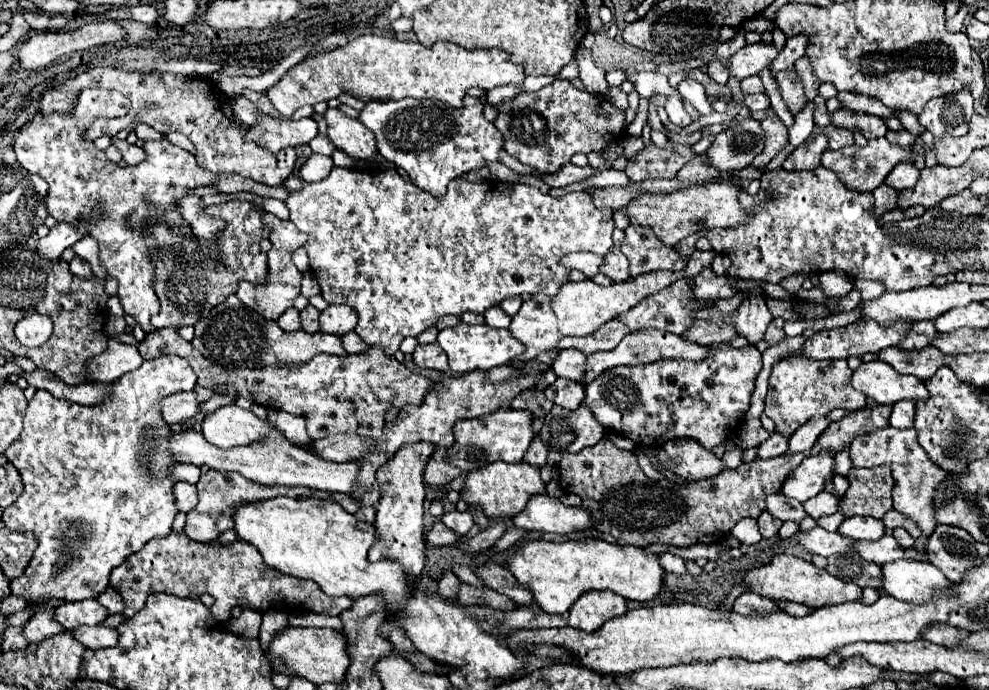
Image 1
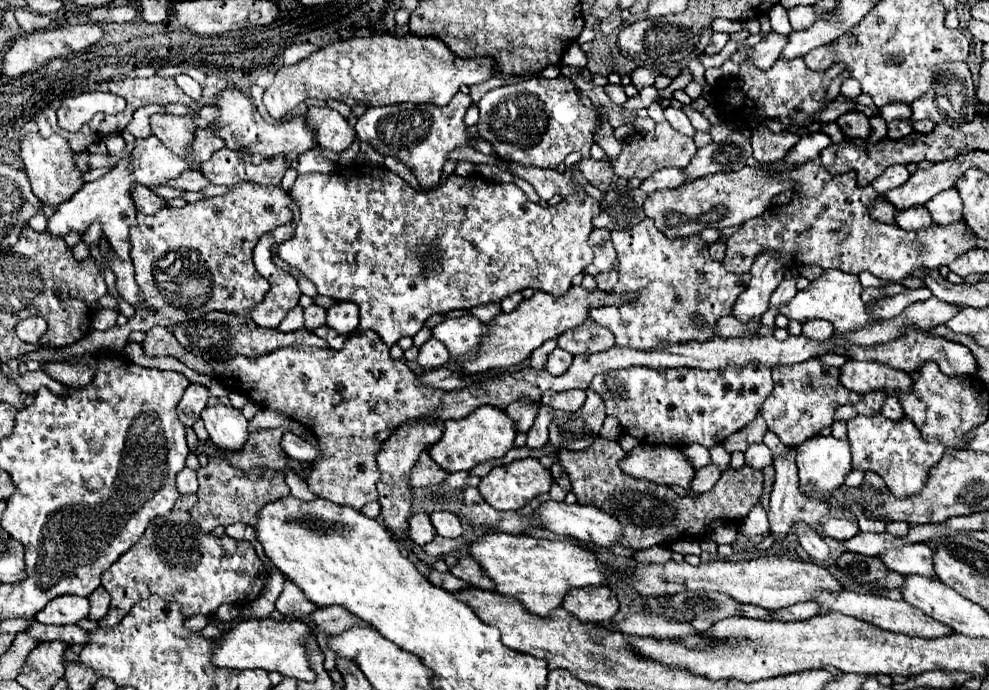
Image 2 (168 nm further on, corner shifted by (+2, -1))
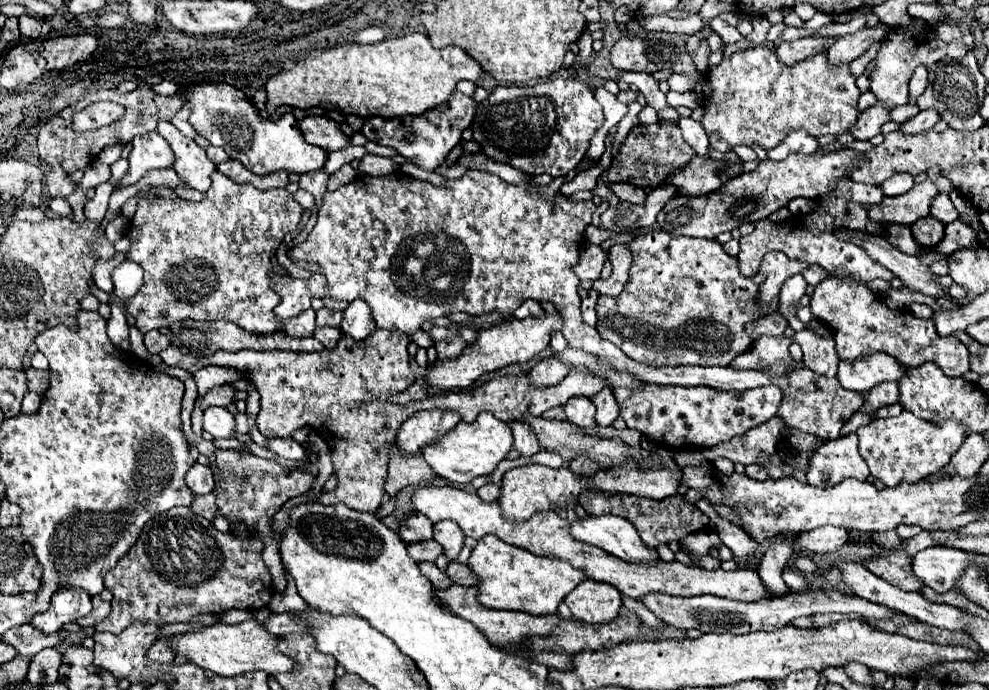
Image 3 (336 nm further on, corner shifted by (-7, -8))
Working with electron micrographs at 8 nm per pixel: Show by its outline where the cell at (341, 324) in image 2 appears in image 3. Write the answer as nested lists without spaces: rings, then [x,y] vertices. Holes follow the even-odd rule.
[[[361,299],[351,301],[349,307],[345,309],[341,331],[351,335],[353,339],[361,341],[361,339],[369,337],[375,329],[377,327],[375,327],[375,321],[373,321],[373,315],[371,315],[371,307]]]

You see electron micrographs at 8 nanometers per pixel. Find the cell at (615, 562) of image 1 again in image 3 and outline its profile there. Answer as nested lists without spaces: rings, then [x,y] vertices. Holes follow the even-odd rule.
[[[487,535],[477,541],[467,567],[479,577],[477,599],[481,605],[491,609],[517,609],[531,615],[553,615],[557,605],[585,579],[585,573],[571,567],[571,563],[537,557],[521,547],[507,545],[495,535]]]

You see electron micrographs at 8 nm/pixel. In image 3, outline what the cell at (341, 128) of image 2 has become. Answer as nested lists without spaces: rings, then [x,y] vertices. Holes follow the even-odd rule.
[[[307,115],[303,121],[299,121],[299,129],[307,143],[317,145],[325,151],[339,151],[349,145],[349,137],[343,135],[339,123],[331,121],[329,117]]]

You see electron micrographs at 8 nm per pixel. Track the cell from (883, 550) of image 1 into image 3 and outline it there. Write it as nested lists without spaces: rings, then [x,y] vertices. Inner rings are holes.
[[[929,547],[913,557],[913,573],[935,593],[947,593],[957,587],[963,571],[973,559],[971,551],[949,547]]]

